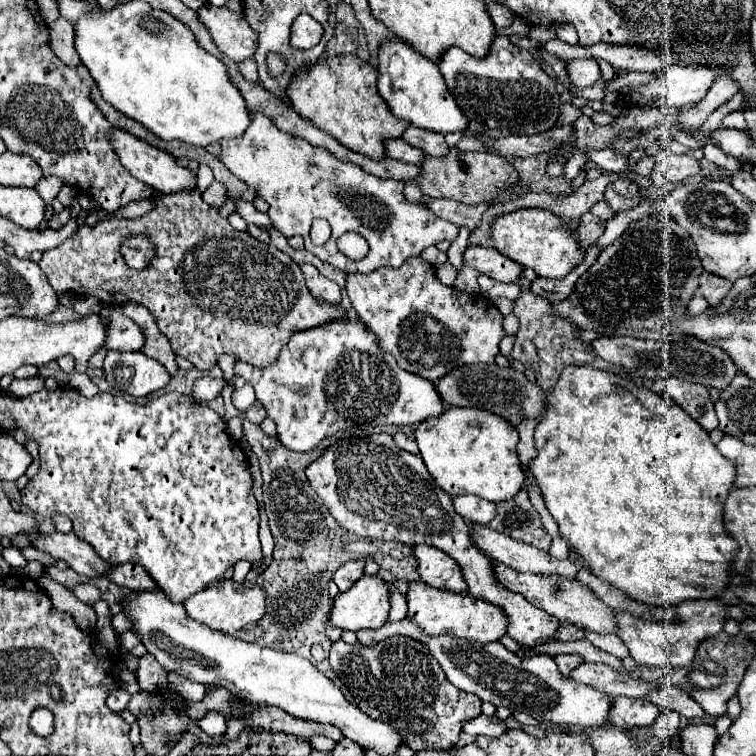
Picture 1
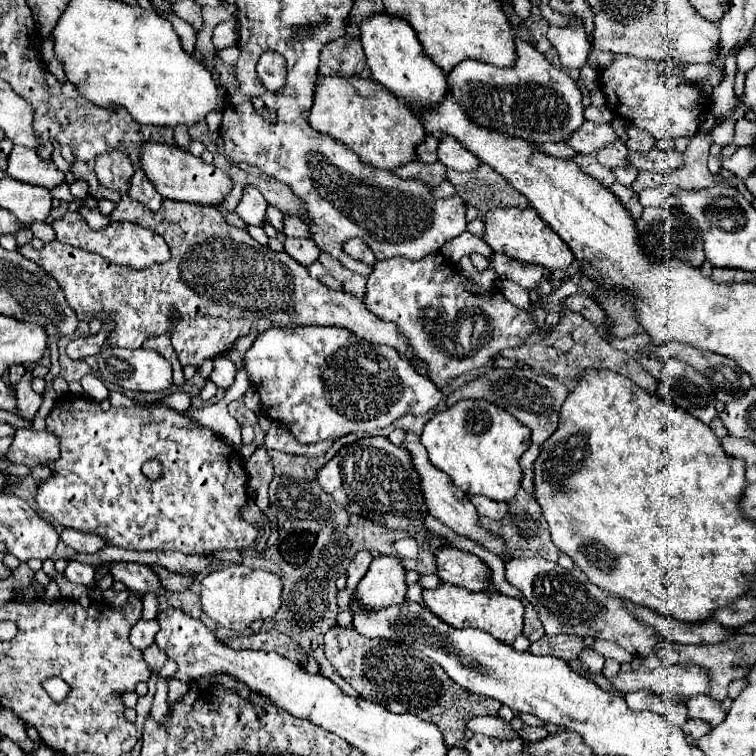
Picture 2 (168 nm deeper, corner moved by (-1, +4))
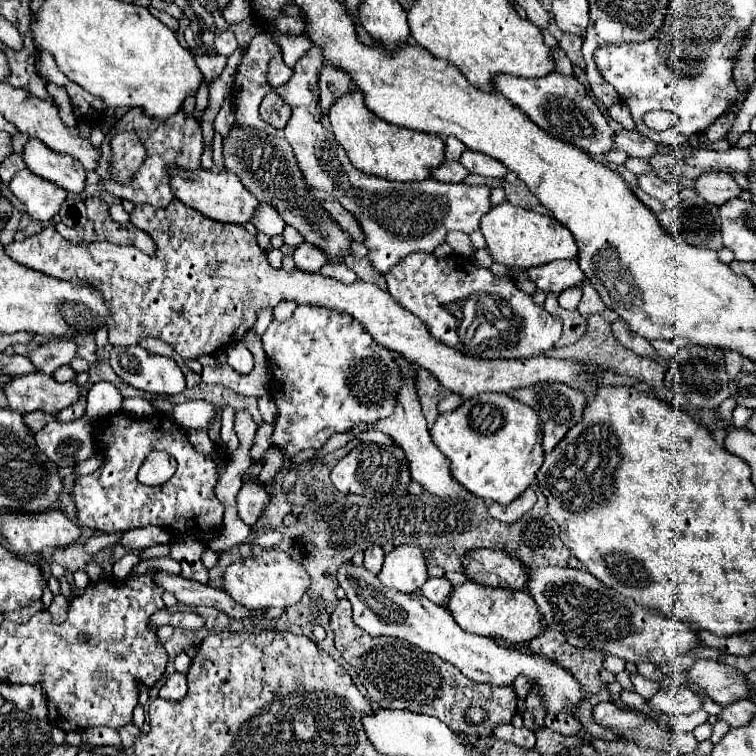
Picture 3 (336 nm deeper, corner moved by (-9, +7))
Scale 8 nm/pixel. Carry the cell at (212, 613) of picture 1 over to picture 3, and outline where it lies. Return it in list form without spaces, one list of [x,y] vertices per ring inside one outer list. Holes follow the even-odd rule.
[[[265,550],[261,556],[245,558],[227,566],[223,574],[223,590],[241,606],[251,612],[263,612],[267,608],[289,608],[301,600],[309,588],[309,576],[301,564],[295,564],[287,554],[277,550]]]

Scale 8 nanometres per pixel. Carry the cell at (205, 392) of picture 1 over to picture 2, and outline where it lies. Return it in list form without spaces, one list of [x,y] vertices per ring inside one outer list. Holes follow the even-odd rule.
[[[223,355],[215,357],[213,363],[215,363],[215,367],[213,367],[213,373],[211,373],[211,381],[221,389],[231,387],[235,373],[237,373],[237,365],[229,357],[223,357]]]

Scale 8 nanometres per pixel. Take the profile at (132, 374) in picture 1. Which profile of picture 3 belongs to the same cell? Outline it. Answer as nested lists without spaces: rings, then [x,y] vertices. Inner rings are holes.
[[[113,346],[109,352],[109,364],[113,372],[133,388],[155,394],[179,394],[185,390],[185,376],[173,358],[151,354],[141,346]]]

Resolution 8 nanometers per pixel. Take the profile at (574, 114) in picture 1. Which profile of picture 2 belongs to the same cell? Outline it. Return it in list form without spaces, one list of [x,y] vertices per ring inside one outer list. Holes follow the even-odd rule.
[[[589,106],[584,111],[584,117],[586,120],[596,123],[610,123],[613,119],[613,112],[607,106]]]

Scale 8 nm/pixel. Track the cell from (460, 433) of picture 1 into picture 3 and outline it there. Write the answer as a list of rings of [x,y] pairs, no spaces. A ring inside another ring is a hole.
[[[479,394],[457,410],[441,414],[429,430],[435,446],[449,458],[453,478],[483,500],[511,504],[535,480],[543,464],[539,416],[509,394]]]

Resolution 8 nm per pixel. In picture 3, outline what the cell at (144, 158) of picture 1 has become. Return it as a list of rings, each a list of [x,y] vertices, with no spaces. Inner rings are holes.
[[[171,164],[169,184],[171,184],[171,190],[173,190],[177,200],[181,200],[183,204],[199,210],[207,218],[213,218],[213,220],[219,220],[219,222],[245,224],[245,222],[251,220],[253,210],[259,204],[257,198],[241,184],[239,176],[233,174],[233,172],[227,172],[227,170],[217,172],[217,170],[201,168],[201,176],[181,176],[181,168]]]

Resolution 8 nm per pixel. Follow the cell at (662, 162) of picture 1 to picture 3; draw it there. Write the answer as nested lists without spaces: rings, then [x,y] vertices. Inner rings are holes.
[[[701,174],[699,178],[695,178],[693,188],[701,198],[715,206],[741,194],[741,188],[731,174]]]

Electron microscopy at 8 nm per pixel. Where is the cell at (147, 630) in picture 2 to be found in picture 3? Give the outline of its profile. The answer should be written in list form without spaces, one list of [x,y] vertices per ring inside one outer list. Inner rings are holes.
[[[165,608],[165,610],[155,612],[155,614],[149,618],[149,626],[151,626],[151,628],[159,628],[159,626],[163,626],[163,624],[179,626],[179,624],[177,624],[177,614],[173,614],[173,612],[169,612],[169,610]]]

